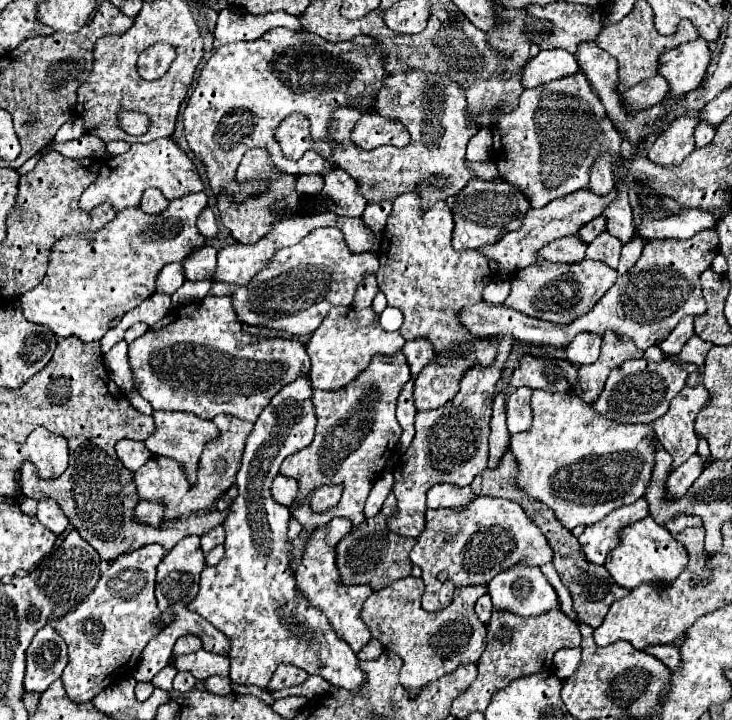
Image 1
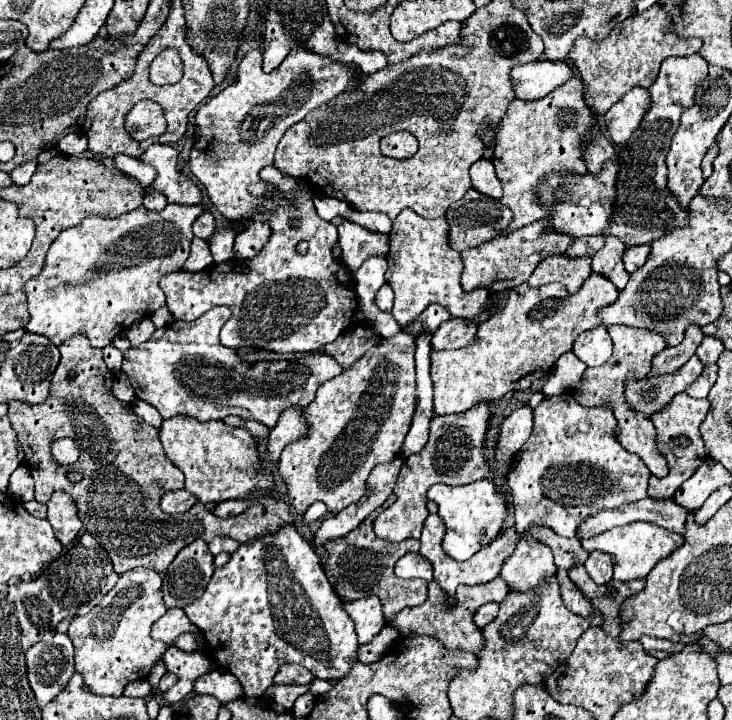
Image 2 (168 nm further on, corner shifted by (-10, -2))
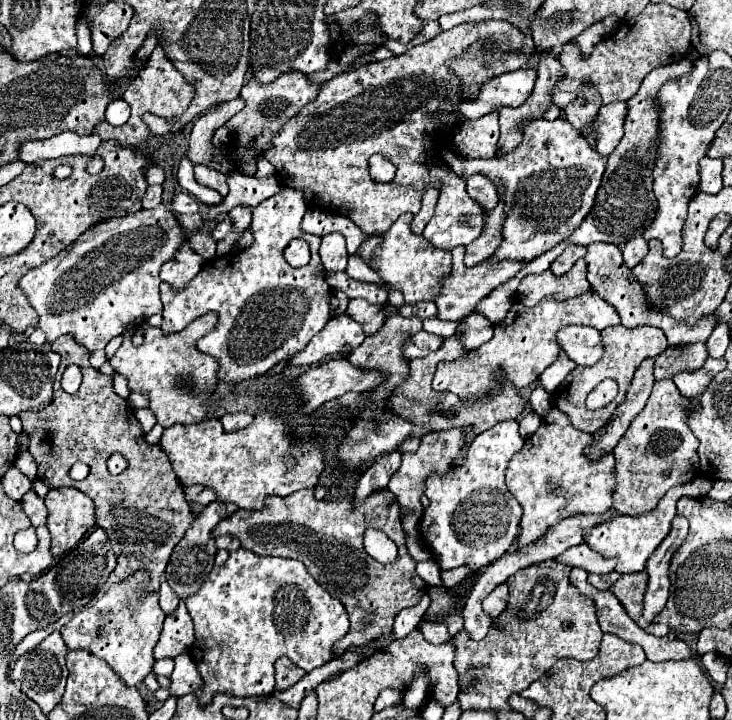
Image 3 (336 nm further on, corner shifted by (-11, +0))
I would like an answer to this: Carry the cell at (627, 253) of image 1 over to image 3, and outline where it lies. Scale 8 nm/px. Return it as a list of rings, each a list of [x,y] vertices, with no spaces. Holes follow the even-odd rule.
[[[634,237],[634,239],[628,239],[628,243],[624,245],[622,249],[624,253],[624,263],[632,269],[636,267],[636,263],[640,263],[640,259],[644,259],[644,255],[648,253],[648,243],[640,237]]]

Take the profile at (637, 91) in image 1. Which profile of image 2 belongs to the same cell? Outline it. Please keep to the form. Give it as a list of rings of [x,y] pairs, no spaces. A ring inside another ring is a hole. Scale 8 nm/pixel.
[[[645,87],[631,89],[619,103],[615,103],[605,113],[605,125],[613,143],[623,145],[639,127],[649,107],[651,107],[651,95],[649,89]]]

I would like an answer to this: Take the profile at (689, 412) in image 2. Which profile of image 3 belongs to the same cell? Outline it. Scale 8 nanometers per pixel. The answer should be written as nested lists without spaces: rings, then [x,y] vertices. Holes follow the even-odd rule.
[[[672,379],[656,381],[646,407],[632,419],[628,433],[614,449],[616,491],[614,505],[622,515],[642,515],[652,511],[670,487],[698,477],[698,439],[686,425],[688,401],[680,395]]]

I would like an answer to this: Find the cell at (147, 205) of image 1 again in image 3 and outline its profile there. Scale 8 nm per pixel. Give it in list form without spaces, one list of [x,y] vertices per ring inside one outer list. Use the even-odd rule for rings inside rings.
[[[148,185],[146,193],[142,197],[142,207],[152,209],[152,207],[160,205],[160,197],[162,197],[162,187],[160,185]]]

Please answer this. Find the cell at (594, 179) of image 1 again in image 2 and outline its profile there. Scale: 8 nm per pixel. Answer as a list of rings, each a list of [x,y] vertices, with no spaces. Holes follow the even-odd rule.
[[[597,133],[585,147],[585,163],[591,173],[599,173],[599,169],[603,169],[603,165],[613,157],[615,157],[615,147],[609,139],[603,137],[603,133]]]

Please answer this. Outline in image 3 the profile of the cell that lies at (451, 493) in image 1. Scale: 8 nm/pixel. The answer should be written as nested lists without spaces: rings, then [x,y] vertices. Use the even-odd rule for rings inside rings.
[[[518,421],[498,423],[474,437],[460,465],[450,467],[446,473],[432,473],[426,479],[424,495],[430,499],[430,505],[420,519],[420,541],[440,563],[440,569],[448,571],[460,565],[470,567],[468,579],[458,587],[460,597],[472,589],[474,575],[502,557],[518,537],[522,507],[506,489],[504,471],[522,445],[524,439],[518,433]]]

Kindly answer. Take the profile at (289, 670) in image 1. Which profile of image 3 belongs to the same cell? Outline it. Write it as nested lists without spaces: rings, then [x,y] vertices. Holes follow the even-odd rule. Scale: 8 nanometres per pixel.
[[[280,657],[276,661],[276,691],[286,691],[296,681],[300,681],[306,675],[304,669],[296,667],[288,657]]]

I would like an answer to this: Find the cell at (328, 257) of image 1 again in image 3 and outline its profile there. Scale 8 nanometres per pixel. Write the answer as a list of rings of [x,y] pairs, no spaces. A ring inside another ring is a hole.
[[[282,187],[254,209],[250,225],[254,241],[250,247],[206,261],[202,271],[180,291],[172,289],[168,283],[160,285],[164,305],[160,329],[164,335],[180,333],[188,323],[208,311],[218,313],[216,327],[196,343],[196,349],[218,361],[218,381],[240,383],[264,375],[278,361],[290,359],[302,351],[328,323],[332,291],[320,275],[320,237],[304,233],[300,227],[306,209],[302,191]],[[292,239],[310,243],[312,259],[306,267],[294,269],[286,263],[282,251]]]

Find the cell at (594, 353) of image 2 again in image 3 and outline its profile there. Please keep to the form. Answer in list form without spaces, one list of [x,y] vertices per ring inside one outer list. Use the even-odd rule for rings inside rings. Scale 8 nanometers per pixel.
[[[568,325],[556,333],[556,341],[560,349],[572,359],[576,365],[594,365],[602,357],[600,333],[592,327],[584,325]]]

